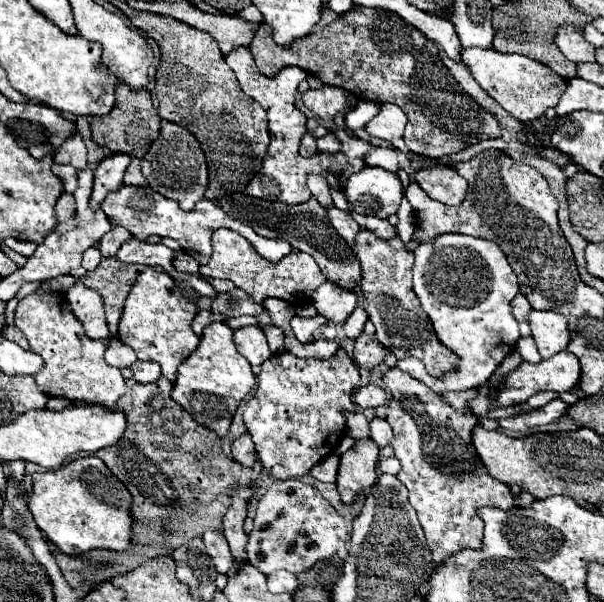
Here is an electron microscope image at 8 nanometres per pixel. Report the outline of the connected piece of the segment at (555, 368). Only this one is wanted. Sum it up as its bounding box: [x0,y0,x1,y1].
[468,351,580,417]

